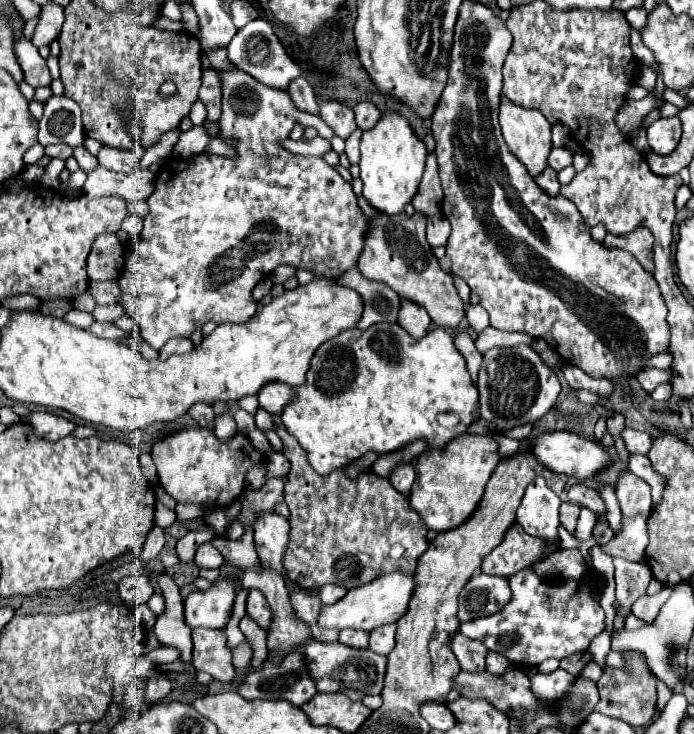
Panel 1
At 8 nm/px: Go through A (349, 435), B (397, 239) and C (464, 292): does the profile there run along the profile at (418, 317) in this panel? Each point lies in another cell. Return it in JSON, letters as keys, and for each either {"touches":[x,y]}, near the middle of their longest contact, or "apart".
{"A":{"touches":[409,333]},"B":{"touches":[418,305]},"C":"apart"}

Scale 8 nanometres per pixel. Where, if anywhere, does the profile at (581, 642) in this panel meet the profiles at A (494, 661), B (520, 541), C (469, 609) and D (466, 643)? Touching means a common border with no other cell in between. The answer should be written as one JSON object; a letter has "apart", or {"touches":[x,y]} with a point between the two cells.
{"A":{"touches":[503,656]},"B":{"touches":[519,570]},"C":{"touches":[496,612]},"D":{"touches":[475,640]}}

